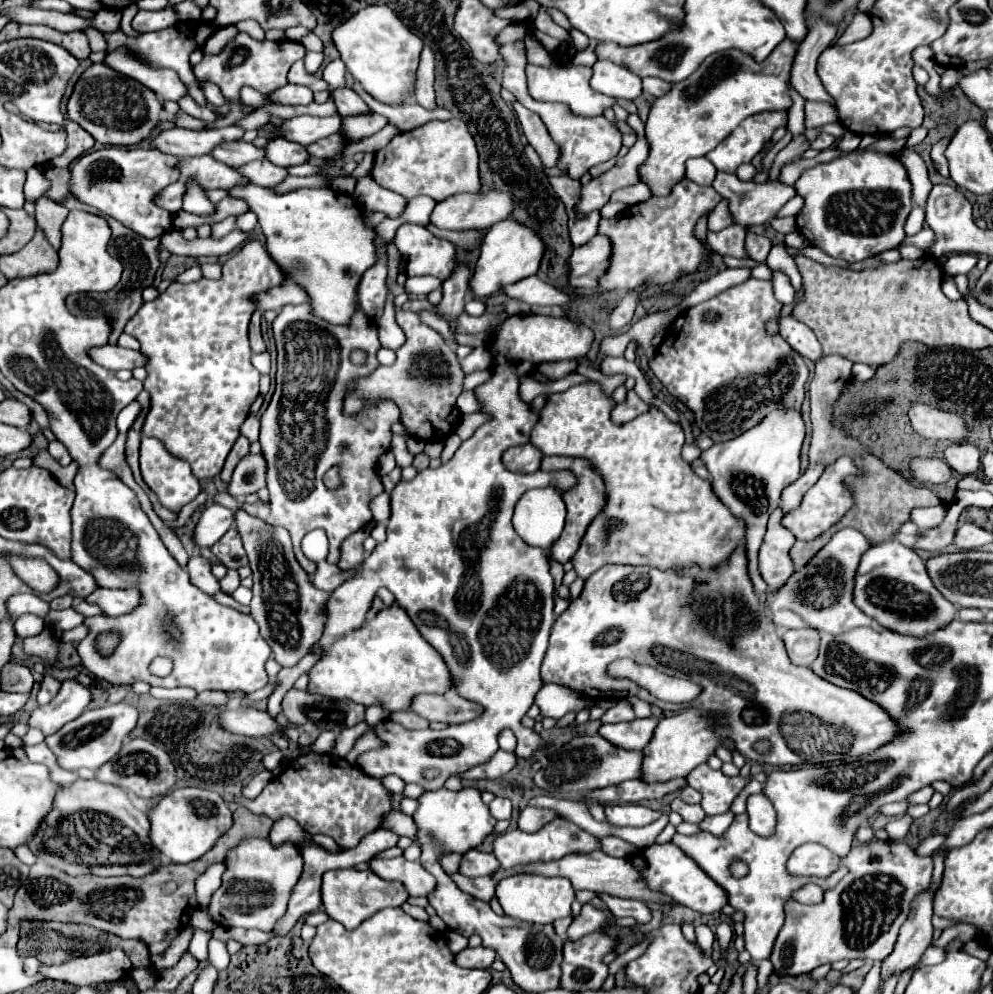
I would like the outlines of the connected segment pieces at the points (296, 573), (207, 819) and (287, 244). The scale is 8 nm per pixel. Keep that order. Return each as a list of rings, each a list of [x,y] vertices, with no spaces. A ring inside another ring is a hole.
[[[243,509],[235,511],[235,529],[243,539],[243,547],[253,571],[251,617],[261,629],[261,637],[269,643],[275,661],[281,667],[293,667],[303,659],[313,643],[321,639],[325,623],[325,603],[329,593],[309,583],[309,575],[301,569],[293,555],[291,537],[283,527],[273,527]]]
[[[181,787],[165,795],[149,815],[149,837],[153,839],[153,847],[161,851],[171,863],[191,863],[205,855],[213,843],[231,827],[231,811],[219,793],[197,789],[197,787]]]
[[[253,183],[231,187],[227,193],[233,199],[245,199],[249,209],[259,217],[269,255],[289,279],[305,287],[311,297],[313,315],[335,325],[349,323],[357,307],[357,283],[375,263],[375,231],[363,225],[357,201],[333,189],[295,189],[285,195],[275,195]]]

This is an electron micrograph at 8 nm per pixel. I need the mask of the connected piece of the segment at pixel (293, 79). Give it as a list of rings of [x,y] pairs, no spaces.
[[[297,61],[297,63],[291,67],[287,79],[289,79],[289,83],[293,83],[293,85],[305,85],[305,87],[309,87],[311,91],[327,91],[327,83],[325,83],[323,79],[317,79],[315,75],[307,73],[305,67],[303,67],[303,61]]]

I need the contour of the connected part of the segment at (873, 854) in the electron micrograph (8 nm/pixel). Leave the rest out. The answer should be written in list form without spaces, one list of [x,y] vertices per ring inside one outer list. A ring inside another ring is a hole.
[[[869,841],[853,847],[847,857],[849,873],[833,887],[827,889],[821,903],[805,905],[795,899],[785,903],[785,925],[777,935],[777,943],[771,953],[771,963],[781,975],[803,975],[811,973],[815,967],[825,963],[835,963],[841,959],[887,959],[895,947],[901,923],[909,915],[909,905],[917,893],[929,887],[933,861],[931,857],[921,857],[913,847],[901,841]]]

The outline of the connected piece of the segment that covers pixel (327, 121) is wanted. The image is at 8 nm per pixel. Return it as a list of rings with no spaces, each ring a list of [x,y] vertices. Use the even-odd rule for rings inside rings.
[[[331,115],[331,117],[293,117],[283,121],[277,129],[279,129],[279,137],[293,141],[293,143],[301,143],[301,145],[309,145],[321,137],[333,135],[337,133],[341,127],[341,117],[339,115]]]

